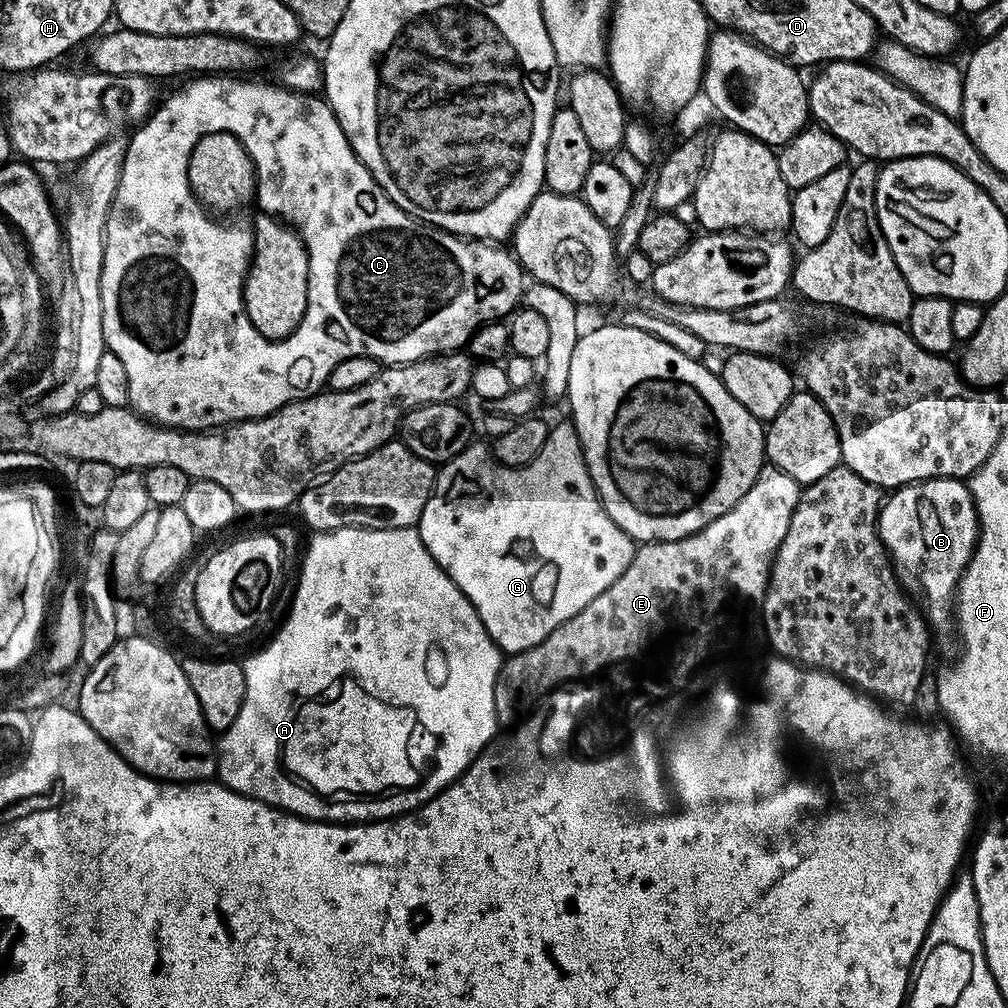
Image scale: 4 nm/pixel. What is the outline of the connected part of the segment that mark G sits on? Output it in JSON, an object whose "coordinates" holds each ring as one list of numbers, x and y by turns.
{"coordinates":[[571,422,553,423,548,430,546,446,542,446,538,458,534,458,534,462,521,468,507,468,504,464,499,464,487,443,467,444,454,459,445,462,437,471,432,496,426,502,420,515,418,531,426,550,430,550,430,554,438,562,438,566,442,566,442,570,455,582,458,590,462,590,462,594,466,594,466,598,474,606,478,618,482,618,482,626,486,626,490,638,504,654,524,652,527,648,538,646,555,628,562,626,582,610,586,610,586,606,590,606,590,602,594,602,594,598,598,598,598,594,602,594,607,588,614,586,614,582,618,582,622,578,622,574,626,574,638,547,637,541,631,540,616,525,614,518,610,518,610,514,606,514,600,501,600,495,597,494,594,482,588,473,576,428]]}

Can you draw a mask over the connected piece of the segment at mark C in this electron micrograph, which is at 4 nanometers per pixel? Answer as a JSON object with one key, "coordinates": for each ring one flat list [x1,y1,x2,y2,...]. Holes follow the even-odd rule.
{"coordinates":[[228,74,201,75,199,78,189,79,185,88,170,93,165,100,163,97,152,115,127,137,126,158,106,222,106,254,102,262,102,334,106,334,107,351,122,358,126,378,130,378,128,402,133,412,159,424,161,428,179,428,189,432,220,430,242,420,258,420,261,416,268,416,279,408,284,408,293,400,317,395,327,385,334,366,338,366,338,362,346,358,369,356,379,360,384,366,413,364,415,360,463,349,481,324,507,317,516,311,526,289,526,273,521,268,520,261,507,247,456,236,441,228,433,228,431,224,421,224,419,220,406,214,406,210,398,207,377,186,370,170,358,159,327,99,316,94,292,92,288,88,280,87,276,82,258,84,254,80,242,79,246,78,235,78],[214,131,229,132,240,140,256,168,255,203,258,202,263,213,275,216,295,228,308,252,308,291,312,293,308,298,308,312,285,340,268,340,258,334,244,309,244,278,248,275,248,265,252,263,254,235,249,221,247,224,244,220,224,218,219,224,218,221,211,220,216,218,202,206,187,180,187,164,190,162,191,151,200,138],[316,291,324,292,324,296,316,296]]}

